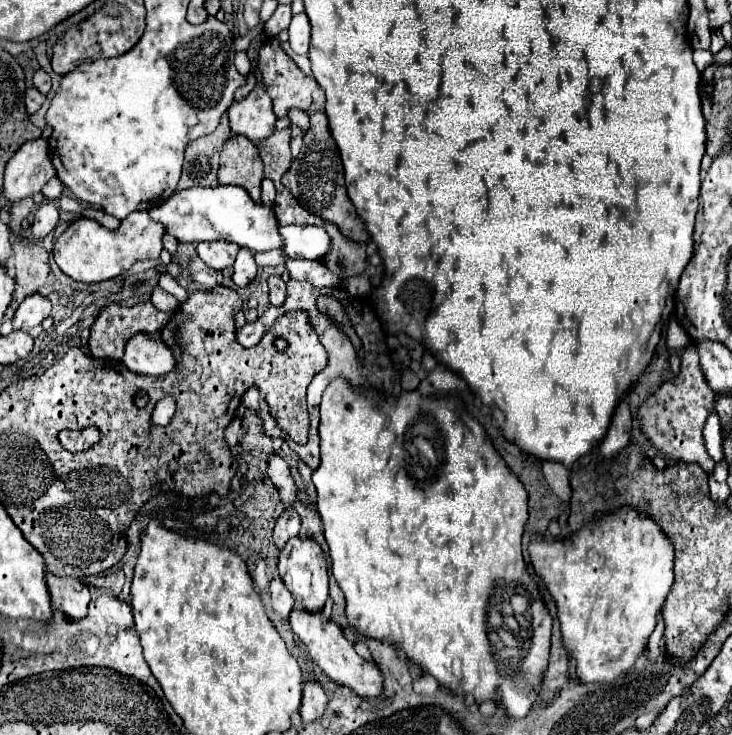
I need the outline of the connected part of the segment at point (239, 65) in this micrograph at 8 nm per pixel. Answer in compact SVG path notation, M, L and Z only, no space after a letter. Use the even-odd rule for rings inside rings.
M237 52L234 58L234 64L240 74L244 77L248 76L251 71L251 63L247 56L247 52Z

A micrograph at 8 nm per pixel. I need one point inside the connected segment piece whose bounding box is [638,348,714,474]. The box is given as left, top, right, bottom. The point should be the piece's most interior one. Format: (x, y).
(672, 418)

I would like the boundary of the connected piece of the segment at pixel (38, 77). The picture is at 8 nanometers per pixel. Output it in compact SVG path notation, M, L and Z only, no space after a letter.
M38 70L38 72L34 74L32 82L34 82L34 88L38 88L40 94L44 94L44 96L48 94L48 90L50 90L50 76L48 76L44 70Z

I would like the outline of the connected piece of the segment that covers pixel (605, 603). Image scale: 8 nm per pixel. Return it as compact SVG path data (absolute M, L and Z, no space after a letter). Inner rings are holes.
M618 508L582 526L582 530L568 538L544 538L536 534L530 538L528 552L536 574L556 600L564 648L576 660L580 682L610 682L632 668L648 644L648 636L656 626L656 614L674 582L674 546L658 522L636 508Z

